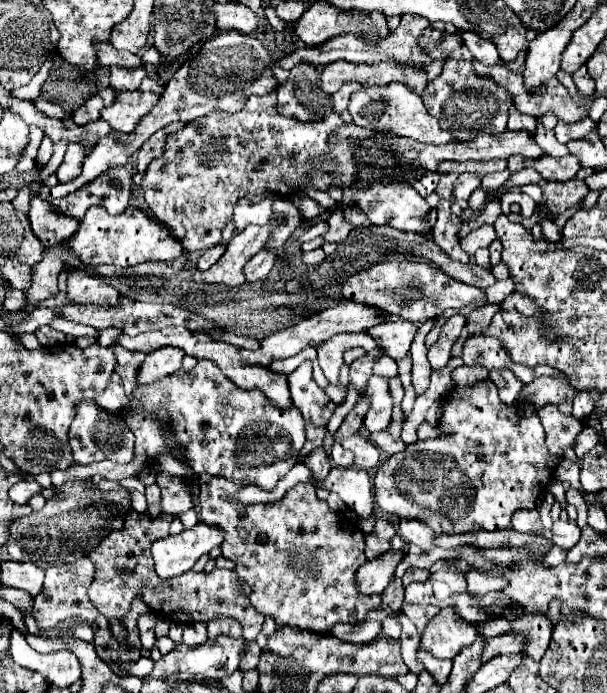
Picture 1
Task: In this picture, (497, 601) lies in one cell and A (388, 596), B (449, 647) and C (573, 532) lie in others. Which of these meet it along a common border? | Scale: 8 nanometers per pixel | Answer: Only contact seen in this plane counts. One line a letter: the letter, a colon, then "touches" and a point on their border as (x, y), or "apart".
A: touches (403, 595)
B: touches (458, 614)
C: apart

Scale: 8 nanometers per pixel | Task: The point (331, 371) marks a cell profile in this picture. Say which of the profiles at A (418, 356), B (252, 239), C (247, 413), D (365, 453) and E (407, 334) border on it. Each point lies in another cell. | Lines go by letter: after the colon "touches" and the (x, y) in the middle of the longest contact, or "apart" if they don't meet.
A: apart
B: apart
C: apart
D: apart
E: touches (375, 342)

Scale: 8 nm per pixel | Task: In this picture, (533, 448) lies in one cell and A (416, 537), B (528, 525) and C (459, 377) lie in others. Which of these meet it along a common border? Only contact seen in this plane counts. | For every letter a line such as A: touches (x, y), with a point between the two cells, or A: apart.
A: touches (419, 521)
B: touches (519, 510)
C: touches (471, 384)

